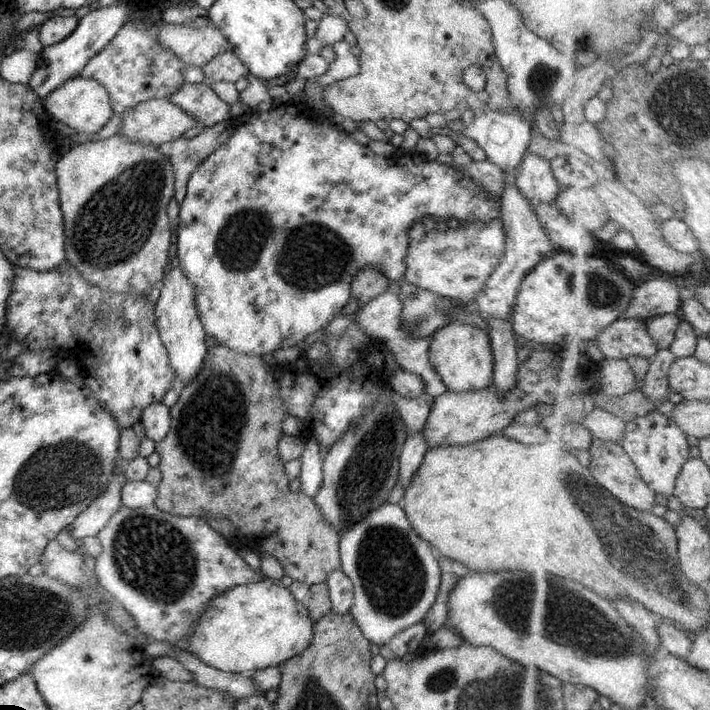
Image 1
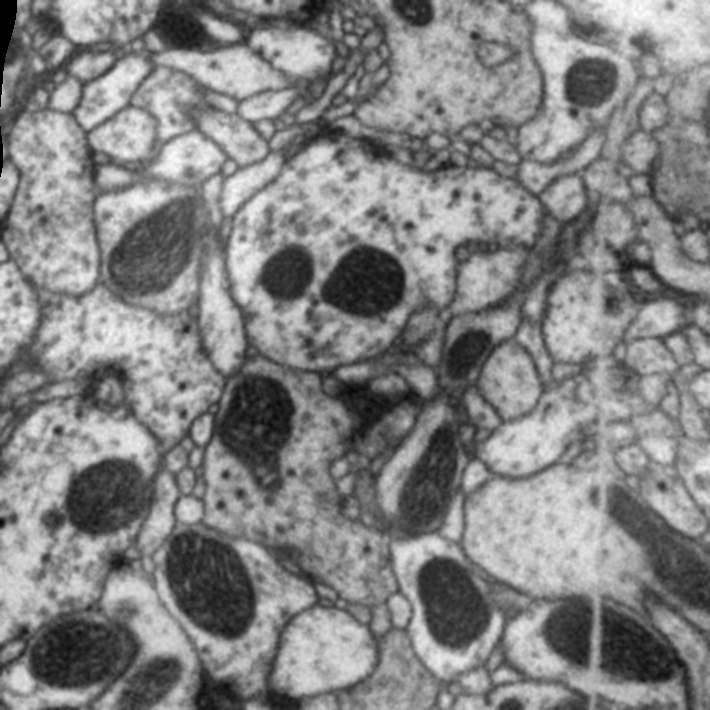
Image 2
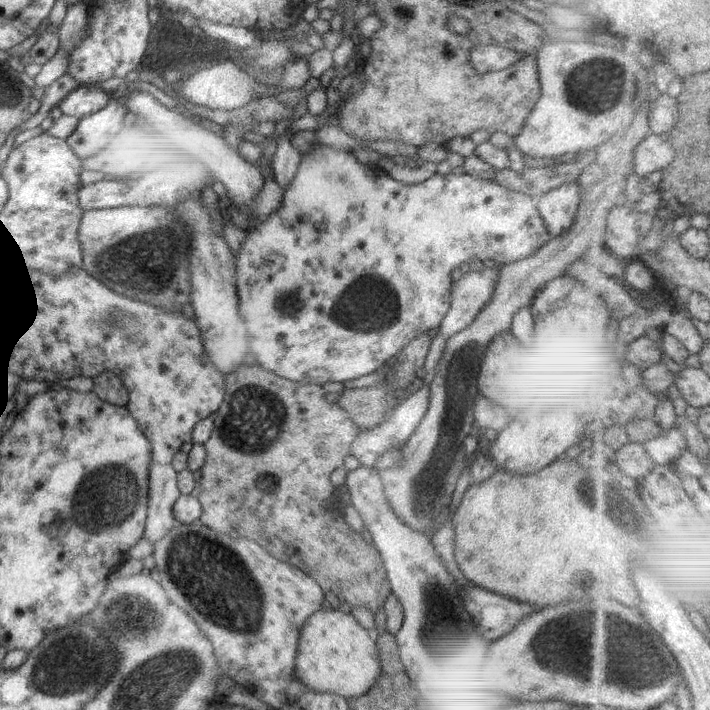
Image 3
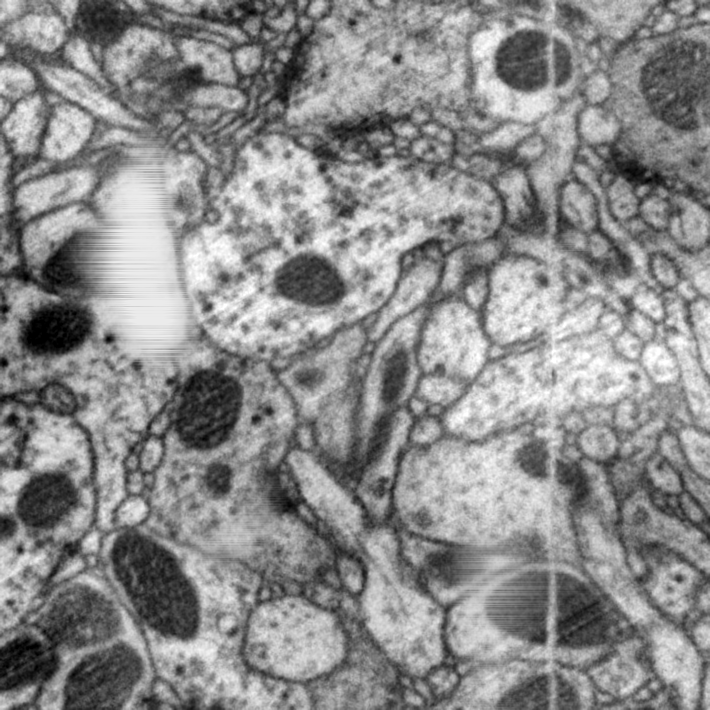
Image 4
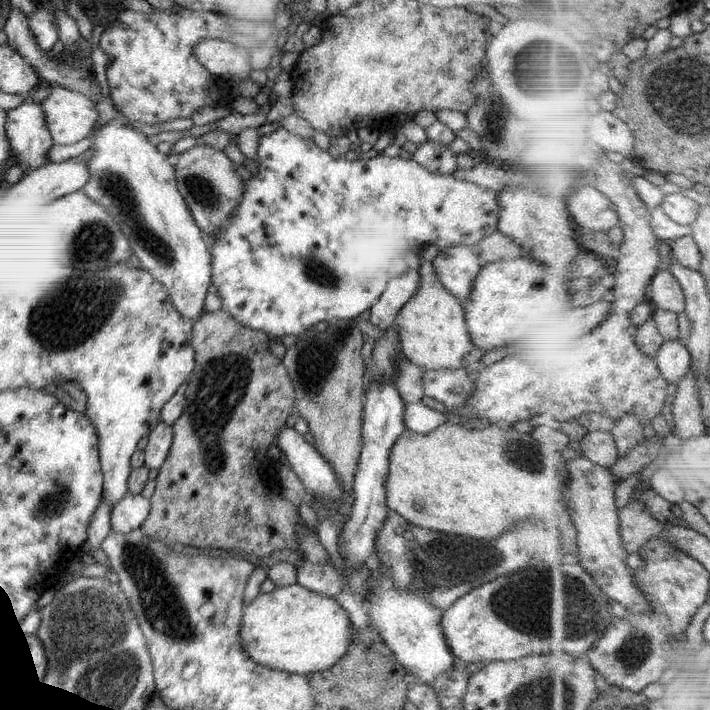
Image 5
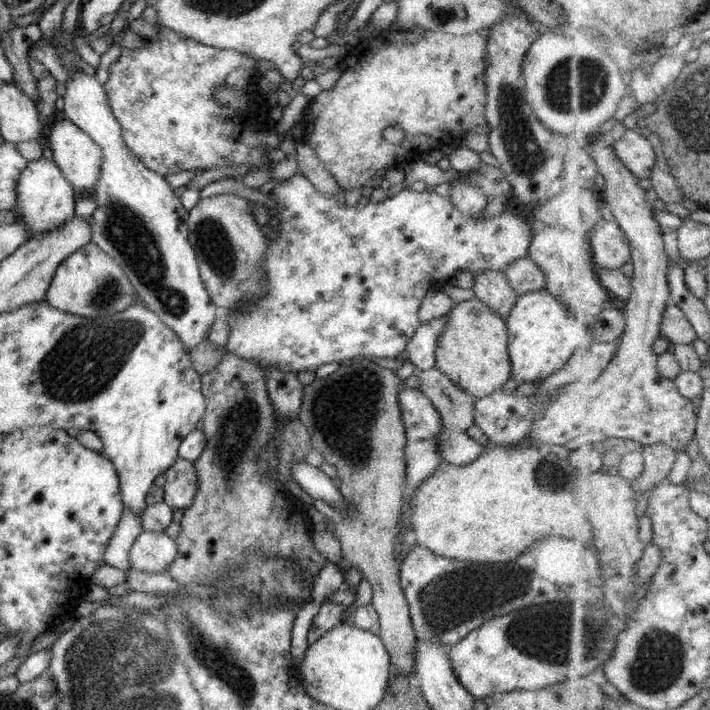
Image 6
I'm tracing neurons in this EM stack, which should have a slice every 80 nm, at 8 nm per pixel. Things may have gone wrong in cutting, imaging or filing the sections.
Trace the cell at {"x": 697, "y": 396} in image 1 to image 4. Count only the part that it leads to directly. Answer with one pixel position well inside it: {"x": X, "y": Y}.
{"x": 659, "y": 360}

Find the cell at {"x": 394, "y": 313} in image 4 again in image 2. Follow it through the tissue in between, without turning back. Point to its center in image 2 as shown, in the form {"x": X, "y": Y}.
{"x": 483, "y": 279}

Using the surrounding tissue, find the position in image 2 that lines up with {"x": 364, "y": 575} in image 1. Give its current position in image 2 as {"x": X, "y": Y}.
{"x": 422, "y": 605}

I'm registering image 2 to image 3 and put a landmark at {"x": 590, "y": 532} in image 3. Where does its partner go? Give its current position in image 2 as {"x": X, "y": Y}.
{"x": 592, "y": 526}

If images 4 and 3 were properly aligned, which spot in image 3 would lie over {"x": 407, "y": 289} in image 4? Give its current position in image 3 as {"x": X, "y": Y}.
{"x": 458, "y": 309}

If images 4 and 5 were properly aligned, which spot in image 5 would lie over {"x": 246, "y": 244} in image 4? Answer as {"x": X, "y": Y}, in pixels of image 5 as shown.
{"x": 265, "y": 229}

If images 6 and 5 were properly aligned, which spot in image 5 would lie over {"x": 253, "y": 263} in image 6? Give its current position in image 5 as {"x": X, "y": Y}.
{"x": 247, "y": 213}

